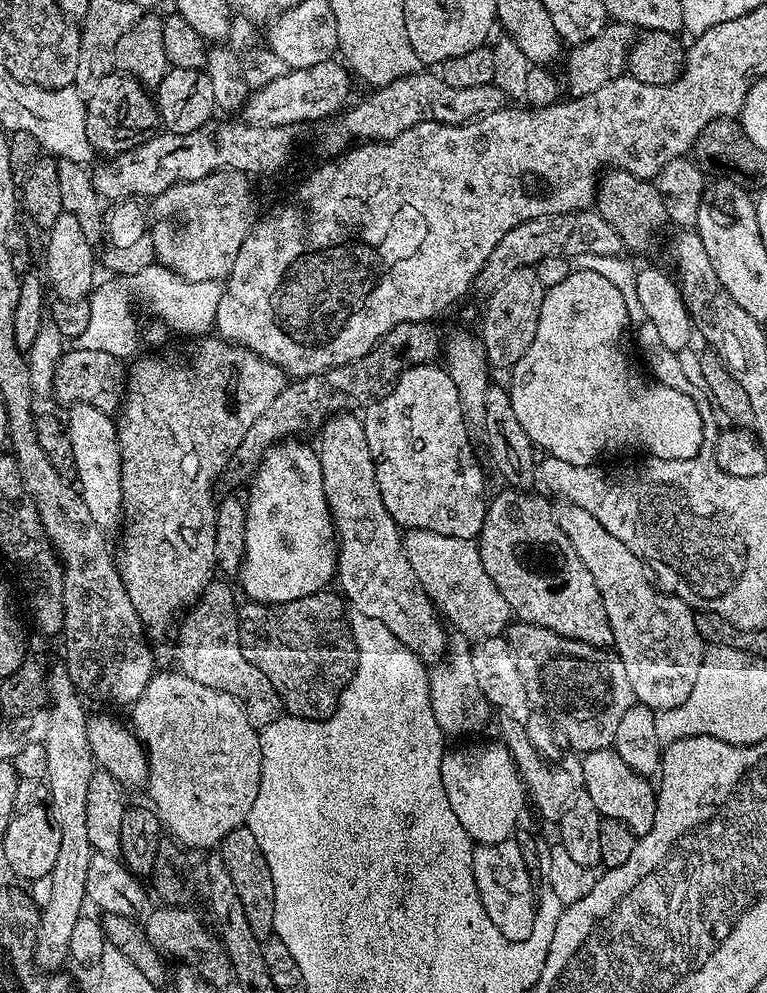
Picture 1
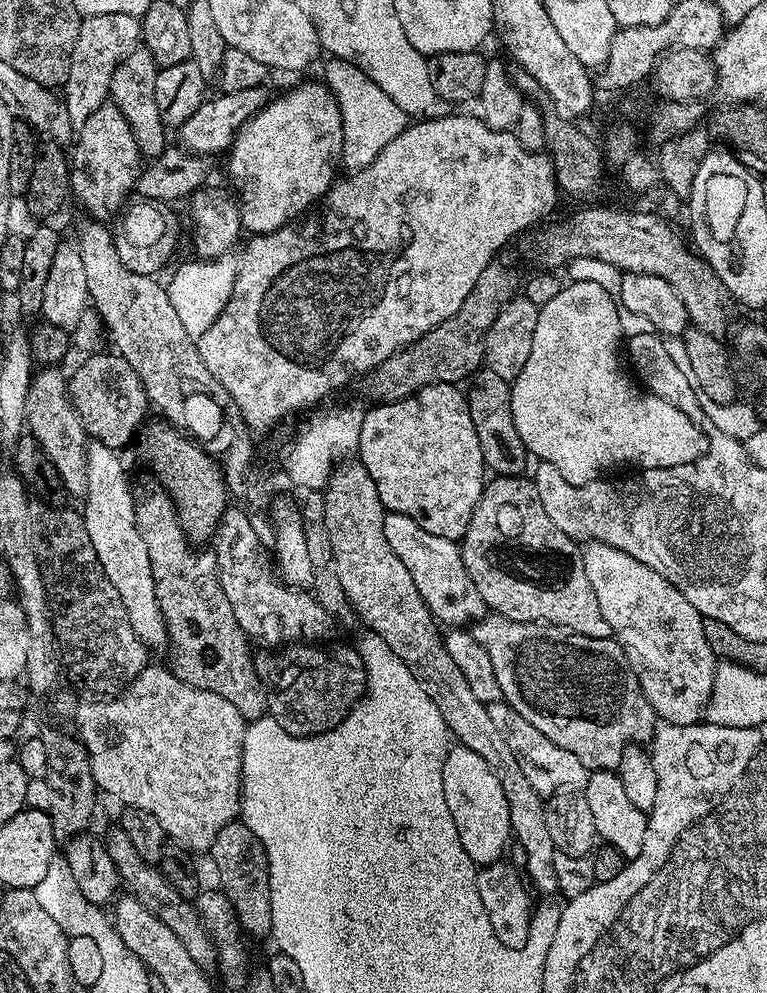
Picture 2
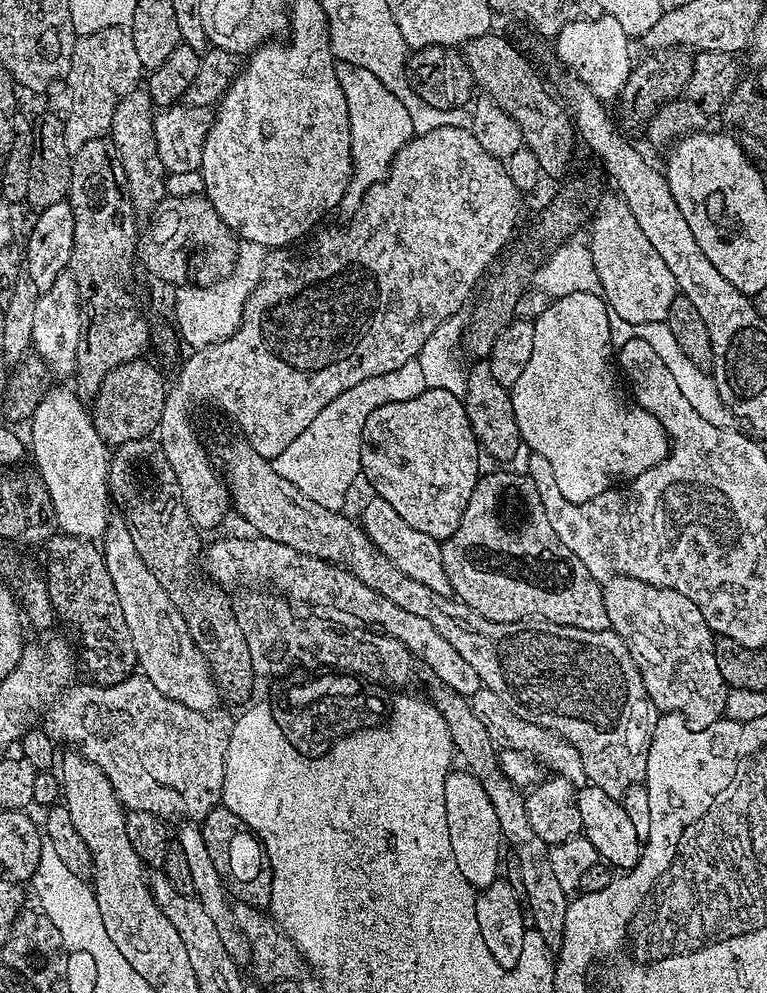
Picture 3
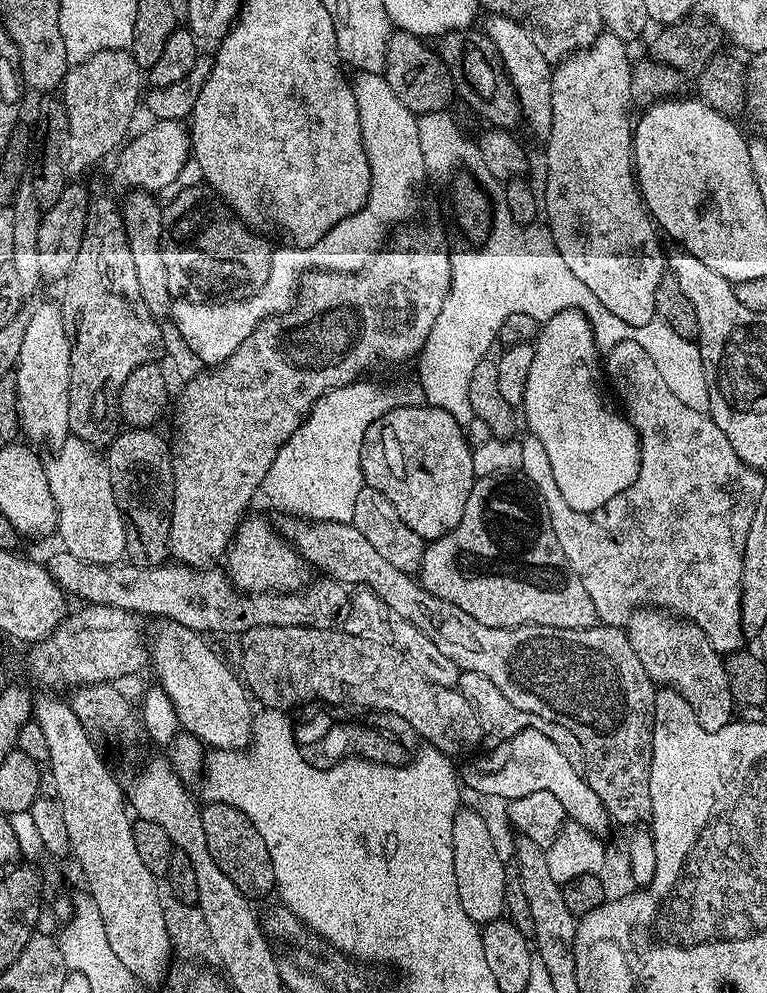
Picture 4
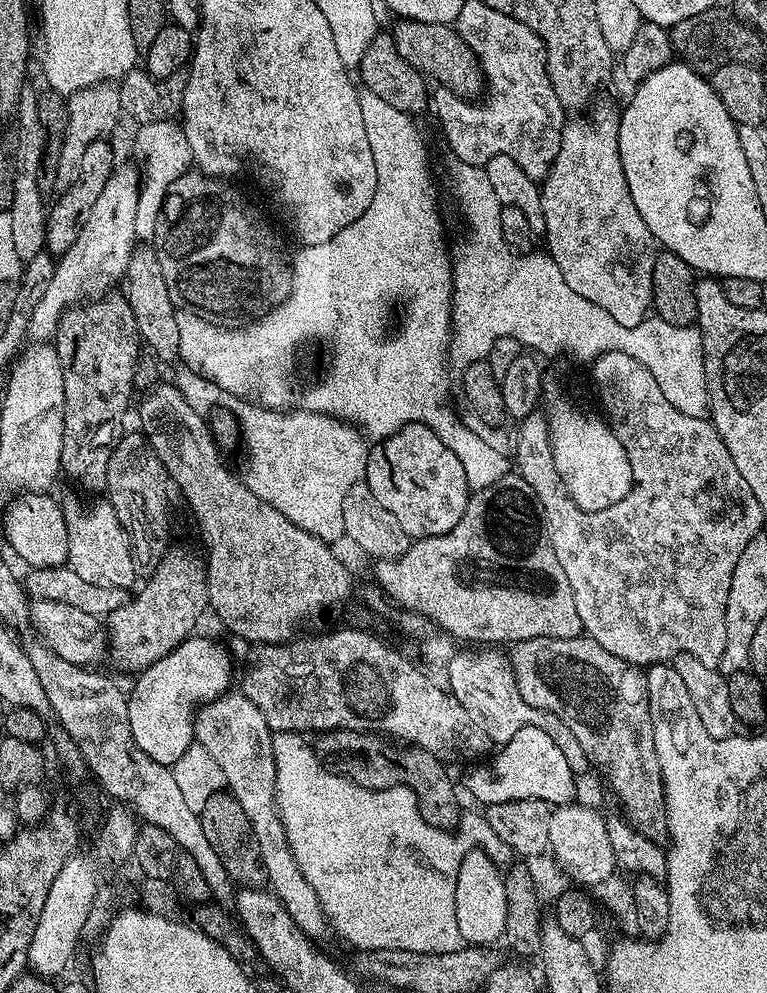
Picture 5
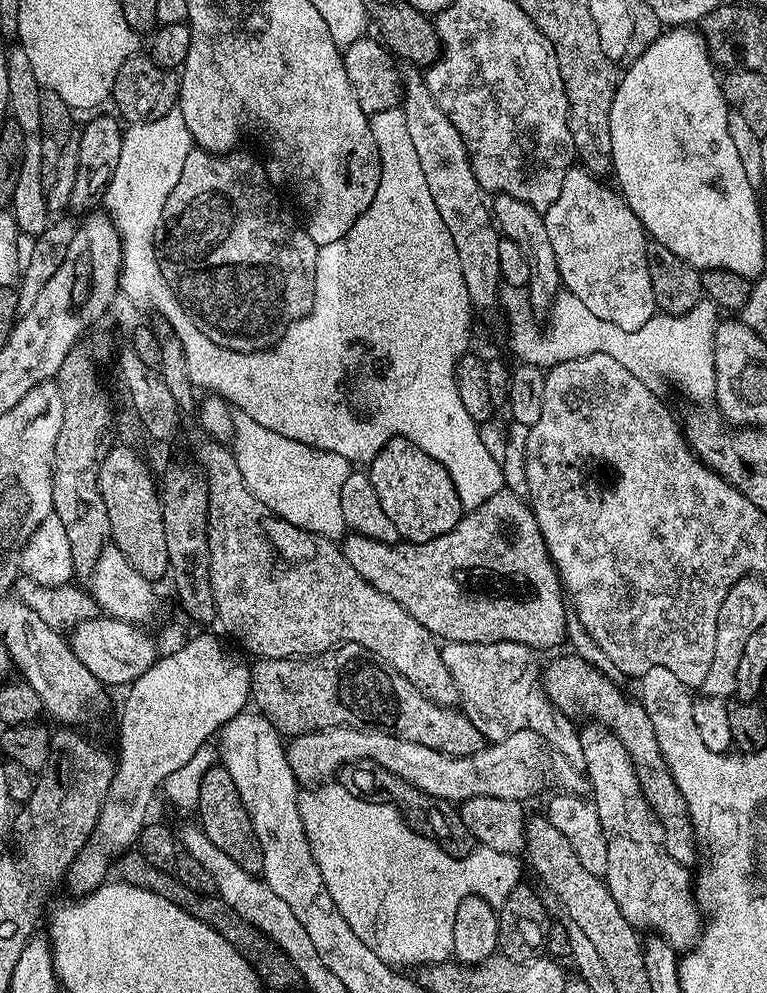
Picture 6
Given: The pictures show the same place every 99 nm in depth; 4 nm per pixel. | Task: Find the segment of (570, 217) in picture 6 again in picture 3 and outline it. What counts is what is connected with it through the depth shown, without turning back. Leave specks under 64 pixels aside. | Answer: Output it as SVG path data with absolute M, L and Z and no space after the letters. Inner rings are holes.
M597 14L583 20L569 20L568 23L562 26L562 30L554 38L554 44L556 44L556 54L561 62L573 72L569 73L579 83L585 84L600 101L615 101L619 97L622 86L626 86L626 78L632 73L634 57L632 57L631 50L628 49L630 37L626 34L626 30L622 30L622 25L615 18ZM619 203L616 204L601 212L599 209L590 220L592 237L587 237L586 243L594 262L595 283L611 314L618 318L630 324L667 321L670 302L674 302L678 294L674 274L670 274L666 262L658 258L658 250L650 246L650 238L638 230L634 214L630 214L630 210Z

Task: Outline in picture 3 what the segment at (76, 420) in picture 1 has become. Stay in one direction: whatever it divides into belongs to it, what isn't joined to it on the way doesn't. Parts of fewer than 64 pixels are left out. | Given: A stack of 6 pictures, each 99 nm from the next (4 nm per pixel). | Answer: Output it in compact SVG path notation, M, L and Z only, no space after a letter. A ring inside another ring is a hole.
M109 519L108 529L102 537L102 551L110 582L114 582L118 602L122 602L122 614L126 618L130 638L134 638L139 671L154 682L156 689L162 690L166 698L174 698L174 702L182 702L182 706L190 706L190 710L211 713L215 709L212 707L221 703L222 697L210 666L202 650L198 650L186 626L186 618L182 618L178 606L174 606L170 594L166 594L150 566L142 562L123 519Z

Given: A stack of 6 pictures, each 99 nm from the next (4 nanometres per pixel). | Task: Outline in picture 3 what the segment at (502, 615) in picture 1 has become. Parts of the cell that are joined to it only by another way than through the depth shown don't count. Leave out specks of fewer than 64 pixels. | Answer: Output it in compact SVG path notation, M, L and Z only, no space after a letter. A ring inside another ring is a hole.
M373 495L371 499L364 508L362 527L365 534L372 539L374 547L382 550L382 554L386 554L386 558L390 558L390 562L394 562L394 566L402 570L402 574L414 578L414 582L422 582L422 586L430 586L430 590L443 596L449 595L452 587L442 562L441 541L430 538L430 534L422 534L422 530L414 530L414 526L410 526L410 522L405 522L398 510L390 506L390 502L377 495Z

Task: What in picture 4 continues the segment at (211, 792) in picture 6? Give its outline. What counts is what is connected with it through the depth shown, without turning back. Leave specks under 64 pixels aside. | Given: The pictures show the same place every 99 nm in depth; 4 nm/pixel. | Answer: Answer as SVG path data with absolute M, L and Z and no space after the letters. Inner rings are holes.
M205 803L201 807L202 831L206 833L206 843L210 846L210 854L218 866L222 866L222 874L238 886L238 890L246 897L264 896L276 887L274 878L274 862L270 862L270 850L266 850L266 842L262 842L262 834L254 830L250 818L242 814L234 806Z

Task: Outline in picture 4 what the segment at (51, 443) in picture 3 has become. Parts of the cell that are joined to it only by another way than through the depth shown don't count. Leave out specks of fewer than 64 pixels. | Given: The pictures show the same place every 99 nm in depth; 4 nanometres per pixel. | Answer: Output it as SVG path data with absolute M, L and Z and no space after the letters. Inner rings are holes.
M68 438L47 461L50 494L54 494L56 527L63 551L82 558L88 564L115 564L126 556L127 527L114 498L114 486L110 486L110 470L107 459L100 456L95 447L83 440Z

